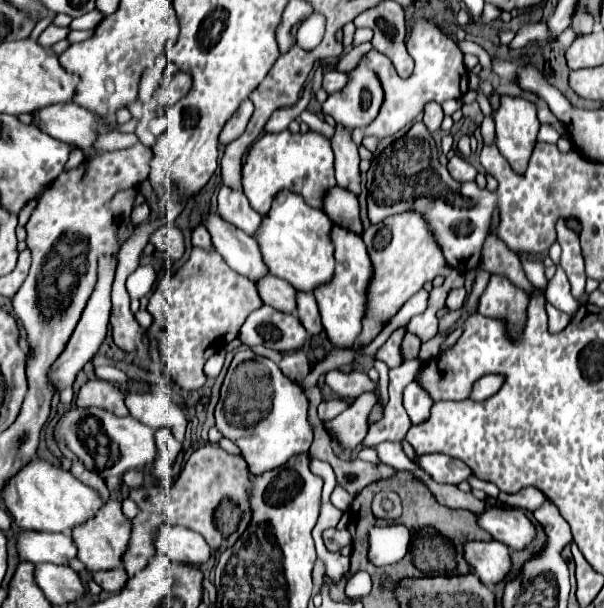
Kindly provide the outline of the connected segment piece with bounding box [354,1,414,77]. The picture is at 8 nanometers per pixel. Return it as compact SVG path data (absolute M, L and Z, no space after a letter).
M382 1L374 9L364 11L354 19L356 27L370 27L374 31L372 47L384 53L396 67L400 77L410 77L414 61L406 51L406 19L404 7L396 1Z

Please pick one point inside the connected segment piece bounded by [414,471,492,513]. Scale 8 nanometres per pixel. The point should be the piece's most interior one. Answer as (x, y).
(448, 495)

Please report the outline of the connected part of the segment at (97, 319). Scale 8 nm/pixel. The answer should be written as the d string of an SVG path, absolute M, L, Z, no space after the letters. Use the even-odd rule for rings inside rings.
M104 257L100 259L100 273L98 273L98 283L96 289L82 313L80 323L76 325L68 345L64 347L64 353L60 353L60 357L52 363L52 377L48 377L54 393L60 393L62 389L70 387L76 379L76 373L94 357L94 353L98 351L100 343L106 337L106 329L108 329L108 317L110 317L110 289L112 289L112 281L114 281L114 269L116 269L116 259L114 257Z

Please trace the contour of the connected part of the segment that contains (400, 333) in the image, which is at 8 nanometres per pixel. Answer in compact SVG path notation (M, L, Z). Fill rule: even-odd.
M400 327L400 329L396 329L390 337L388 337L388 341L376 351L376 355L374 355L374 359L378 359L378 361L384 361L386 365L392 365L392 367L398 367L400 363L402 363L402 355L400 355L400 341L402 341L402 337L404 337L404 333L406 333L406 329L404 327Z

